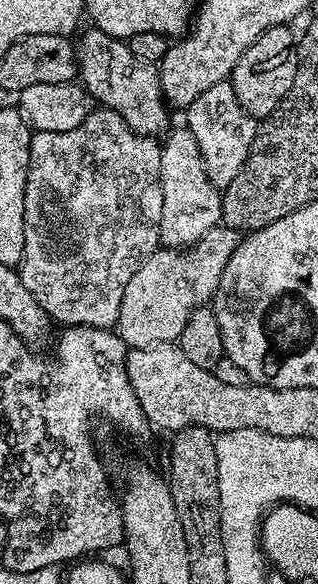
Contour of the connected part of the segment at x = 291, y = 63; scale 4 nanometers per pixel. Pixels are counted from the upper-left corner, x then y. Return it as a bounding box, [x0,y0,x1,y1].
[231,24,297,118]

